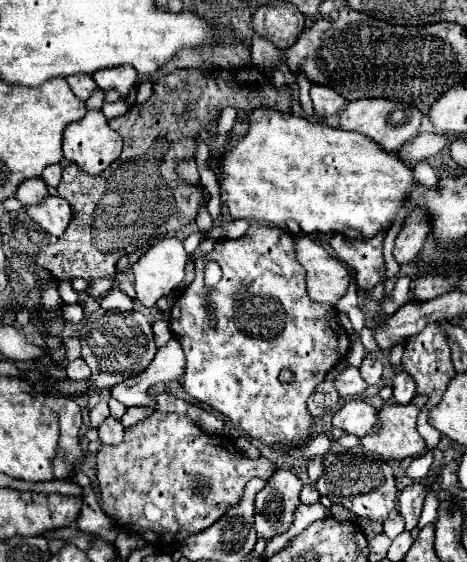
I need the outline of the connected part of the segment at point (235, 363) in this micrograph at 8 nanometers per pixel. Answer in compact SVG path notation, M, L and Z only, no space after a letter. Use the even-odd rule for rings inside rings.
M252 224L248 232L238 240L216 242L210 254L196 260L194 282L182 292L182 296L170 310L170 330L182 344L186 356L182 390L196 402L202 402L230 418L230 422L250 438L278 448L304 446L312 436L312 416L306 408L306 400L314 392L314 386L324 380L326 372L350 347L349 334L341 327L336 330L336 310L332 306L316 304L308 296L304 268L296 258L294 236L286 228L258 224ZM210 260L218 262L222 268L222 280L212 290L204 288L204 264ZM204 302L210 302L214 306L218 320L214 328L208 324ZM282 368L292 370L294 382L282 384L278 380Z

